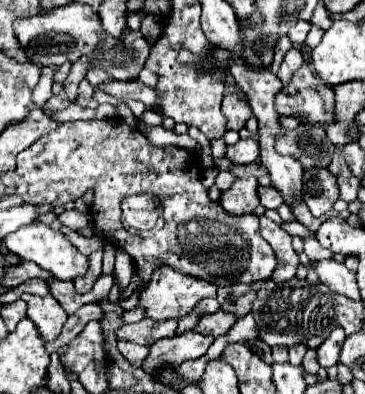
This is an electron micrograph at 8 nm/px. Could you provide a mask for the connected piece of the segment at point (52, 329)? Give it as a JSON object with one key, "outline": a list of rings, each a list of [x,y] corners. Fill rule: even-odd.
{"outline":[[[24,295],[22,299],[28,305],[28,317],[34,321],[34,325],[40,333],[40,339],[42,341],[54,341],[60,335],[62,325],[68,319],[68,315],[60,307],[60,303],[52,295],[46,295],[46,297]]]}

